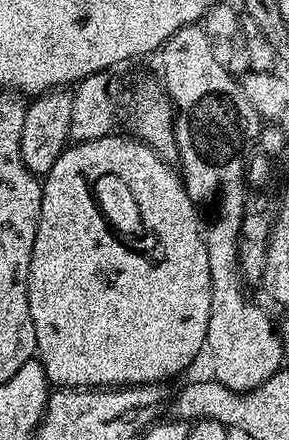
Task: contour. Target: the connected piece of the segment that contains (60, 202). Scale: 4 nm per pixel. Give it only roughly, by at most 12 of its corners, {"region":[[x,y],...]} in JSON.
{"region":[[131,135],[43,177],[28,275],[49,385],[203,353],[193,197]]}

